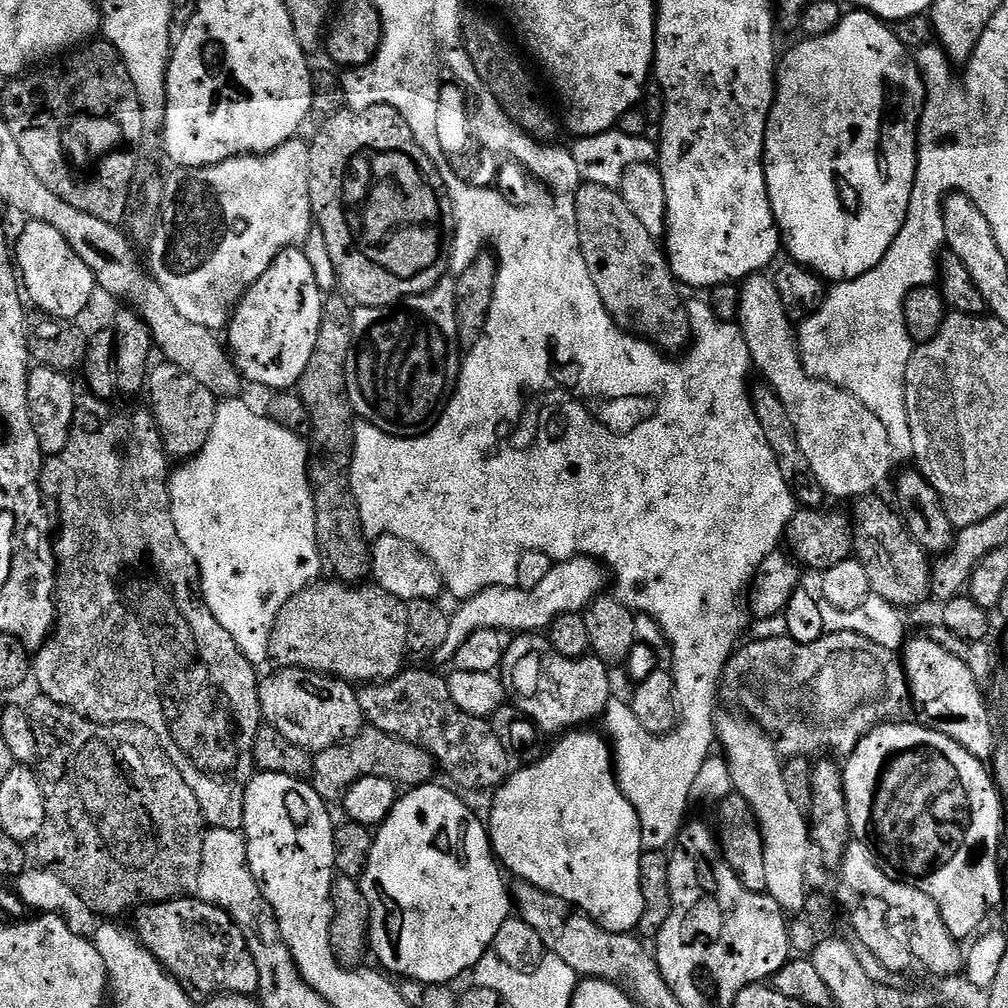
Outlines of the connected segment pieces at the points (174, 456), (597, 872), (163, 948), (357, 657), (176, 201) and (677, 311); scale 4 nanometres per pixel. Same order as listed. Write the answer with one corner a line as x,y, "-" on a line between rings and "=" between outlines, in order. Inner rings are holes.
167,362
158,364
148,373
147,403
156,419
156,425
160,428
165,452
173,461
187,462
200,453
202,446
206,446
210,430
214,430
218,397
206,390
202,382
194,382
194,378
186,374
186,370
178,370
178,366
=
569,730
559,737
552,749
540,759
513,771
495,789
492,817
486,827
492,851
503,867
516,875
517,881
533,884
579,908
587,916
599,920
611,932
631,933
646,916
644,888
640,885
642,830
638,814
620,789
614,771
613,749
603,735
588,730
=
181,898
168,900
165,904
143,905
135,909
135,916
134,931
141,942
152,951
156,961
175,980
197,997
200,995
204,996
203,998
211,998
221,994
255,997
259,993
258,966
254,966
254,954
250,954
250,946
240,927
221,908
215,908
204,900
=
328,578
310,584
301,592
291,593
286,606
282,606
270,634
268,654
273,661
277,660
280,668
305,668
347,680
356,686
392,680
399,672
405,671
404,656
409,655
408,605
394,594
382,590
375,582
353,586
=
300,138
287,140
285,144
278,146
273,152
265,152
263,156
235,156
205,168
176,168
163,181
164,200
161,202
159,220
150,241
152,253
149,254
147,263
150,265
151,275
155,276
157,282
162,286
162,290
166,290
166,298
170,298
170,302
174,302
174,306
178,309
178,314
182,314
182,318
215,333
227,329
237,304
244,299
244,293
252,287
254,282
258,282
258,278
262,278
262,274
266,274
266,270
274,262
274,258
278,258
280,252
302,246
306,242
307,236
314,227
314,221
310,202
310,147
305,141
303,144
302,140
=
581,183
575,194
572,211
576,222
574,236
580,239
583,267
590,274
590,278
594,278
594,286
598,288
598,298
602,298
613,322
623,332
639,336
640,339
656,345
665,353
676,354
687,349
692,339
688,310
682,300
680,304
679,290
681,289
678,287
676,277
672,274
672,267
668,264
661,241
652,236
650,230
642,226
642,222
638,222
638,217
630,210
630,206
626,206
626,202
615,188

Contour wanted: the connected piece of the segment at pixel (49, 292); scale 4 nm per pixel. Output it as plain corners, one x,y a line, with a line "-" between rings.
28,220
25,225
20,237
14,240
14,259
27,299
31,303
33,300
45,316
75,321
97,286
90,266
86,266
86,262
74,254
70,242
66,242
66,238
62,238
54,226
46,226
46,222
37,220

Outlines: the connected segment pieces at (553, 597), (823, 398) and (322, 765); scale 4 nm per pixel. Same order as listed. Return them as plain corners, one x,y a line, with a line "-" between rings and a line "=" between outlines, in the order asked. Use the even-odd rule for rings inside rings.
574,556
570,560
553,563
546,578
533,589
522,589
517,586
483,588
476,596
470,596
463,601
456,613
454,611
451,613
446,630
446,642
442,642
442,646
434,654
435,659
451,661
462,646
462,642
466,642
466,638
479,629
495,628
504,634
509,634
508,632
512,632
511,634
536,634
541,630
546,630
562,614
583,613
588,605
605,591
603,590
604,572
606,576
606,568
601,561
593,560
590,556
=
757,274
748,276
739,285
740,315
738,323
742,334
746,338
746,346
752,355
755,371
761,372
763,383
767,384
776,397
786,406
786,414
790,414
790,422
794,422
794,430
798,434
798,446
802,454
806,454
806,462
810,462
810,470
814,470
814,478
824,487
829,497
837,496
840,500
851,501
875,493
876,488
888,475
891,477
894,457
890,438
886,438
886,426
858,402
850,393
835,388
827,380
817,380
809,376
804,370
804,363
800,361
798,336
794,331
793,321
788,319
786,310
782,310
782,302
778,302
778,290
774,286
772,276
=
365,726
354,739
315,753
310,783
313,790
324,801
333,802
332,800
339,801
344,791
354,782
358,782
358,778
371,776
386,778
401,789
411,790
435,781
438,776
438,765
424,748
406,742
397,736
386,734
377,728

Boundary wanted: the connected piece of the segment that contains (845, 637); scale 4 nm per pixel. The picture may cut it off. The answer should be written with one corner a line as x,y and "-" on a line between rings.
829,632
821,637
820,640
812,640
808,644
799,644
793,638
785,638
780,640
752,640
744,649
733,651
728,658
728,663
724,666
724,674
722,677
722,696
723,699
729,700
732,704
737,704
741,713
747,714
751,719
755,720
769,736
772,737
776,751
781,757
788,756
812,756
819,757
821,754
831,754
836,758
847,758
858,746
858,742
868,732
873,730
880,724
895,721
904,712
904,707
909,707
910,693
908,690
908,675
904,672
904,665
901,657
895,651
886,649
876,642
870,641
869,638
863,637
862,634
852,632

